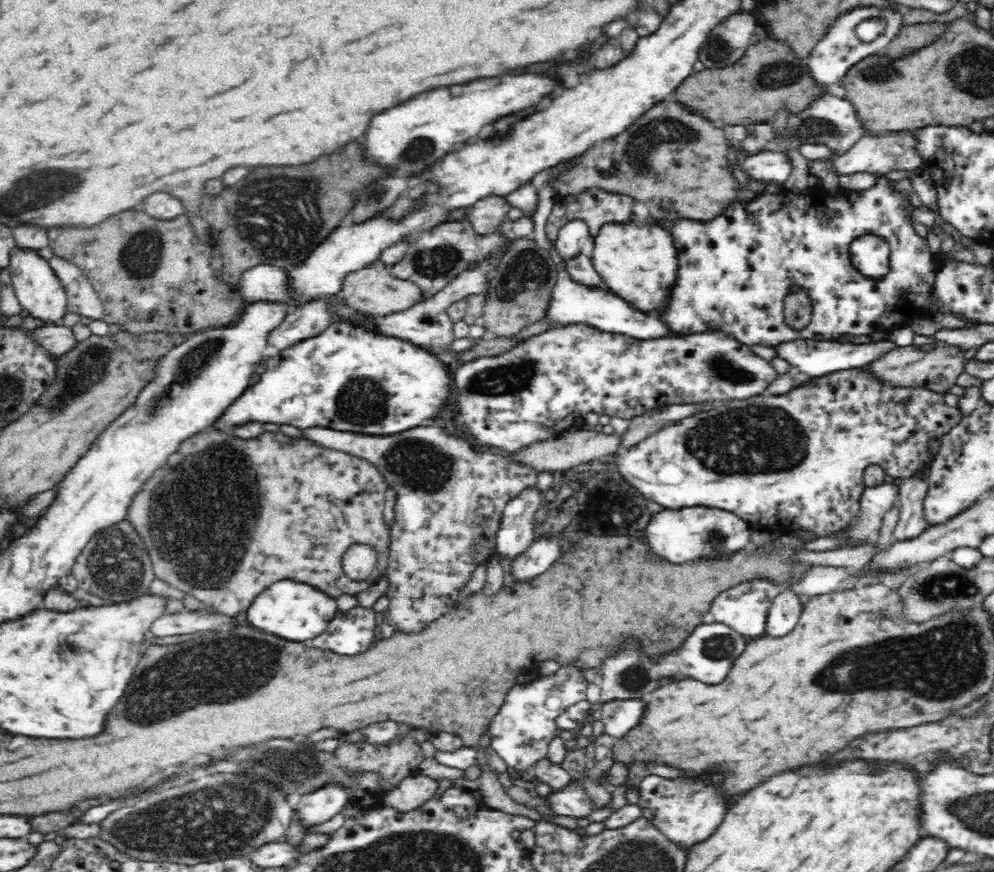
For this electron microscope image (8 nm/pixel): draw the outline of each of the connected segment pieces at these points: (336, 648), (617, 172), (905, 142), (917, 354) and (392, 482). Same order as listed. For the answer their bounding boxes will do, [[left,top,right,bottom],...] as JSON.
[[309,604,379,656],[551,98,768,221],[832,131,922,176],[856,344,968,395],[301,425,539,632]]

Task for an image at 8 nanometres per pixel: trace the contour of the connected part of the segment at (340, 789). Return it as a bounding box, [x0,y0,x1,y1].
[294,780,350,828]

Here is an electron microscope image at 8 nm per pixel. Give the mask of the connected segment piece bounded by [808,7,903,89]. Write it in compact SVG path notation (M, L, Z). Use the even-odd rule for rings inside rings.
M856 7L846 14L841 14L838 20L828 29L824 37L816 44L812 52L808 56L808 70L810 78L818 88L824 89L830 84L838 84L842 76L846 74L846 70L856 62L860 62L862 58L876 54L879 51L885 51L887 44L898 34L898 28L902 25L903 9L896 7L893 9L880 9L876 7ZM870 18L882 18L886 22L886 29L879 37L871 42L863 42L856 36L855 28Z

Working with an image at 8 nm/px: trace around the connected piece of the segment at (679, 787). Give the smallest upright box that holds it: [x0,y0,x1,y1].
[637,774,726,848]

